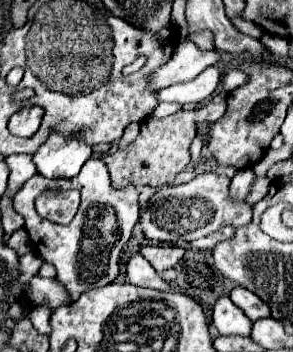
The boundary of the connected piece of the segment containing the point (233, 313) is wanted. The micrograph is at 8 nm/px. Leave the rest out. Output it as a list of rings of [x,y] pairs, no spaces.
[[[220,296],[212,308],[212,324],[220,334],[242,334],[250,336],[252,320],[230,302],[228,296]]]

